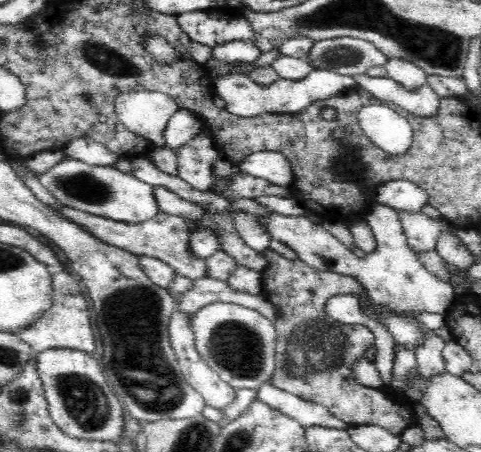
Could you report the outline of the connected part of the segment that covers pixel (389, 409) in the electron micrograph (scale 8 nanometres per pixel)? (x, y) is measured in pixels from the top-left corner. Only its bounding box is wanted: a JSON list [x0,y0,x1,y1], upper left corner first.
[262,249,417,435]

